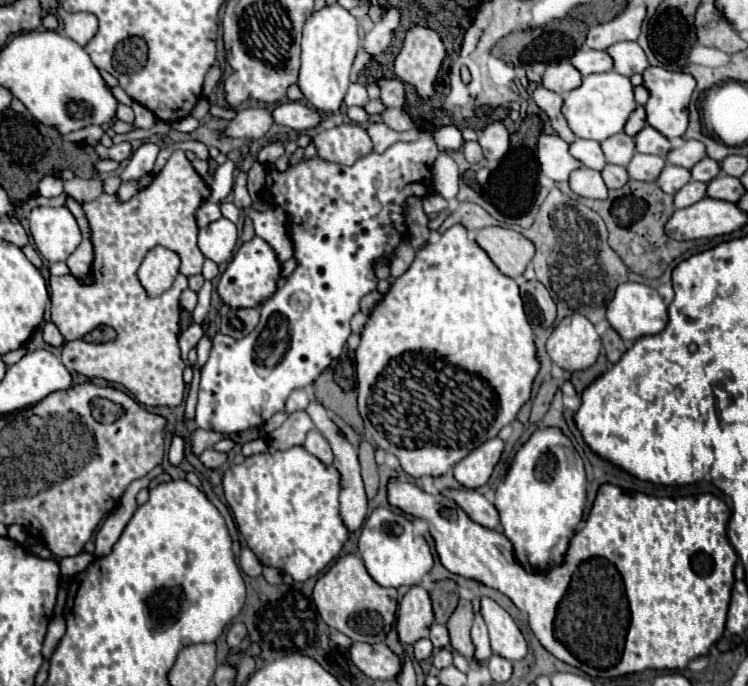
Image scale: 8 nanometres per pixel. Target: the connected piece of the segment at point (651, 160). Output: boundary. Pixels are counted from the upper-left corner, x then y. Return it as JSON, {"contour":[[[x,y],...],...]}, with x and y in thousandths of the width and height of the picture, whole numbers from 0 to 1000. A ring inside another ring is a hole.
{"contour":[[[852,222],[841,242],[838,242],[838,254],[846,262],[860,262],[860,265],[876,265],[876,259],[881,257],[881,248],[886,248],[889,236],[884,227],[876,224],[857,224]]]}

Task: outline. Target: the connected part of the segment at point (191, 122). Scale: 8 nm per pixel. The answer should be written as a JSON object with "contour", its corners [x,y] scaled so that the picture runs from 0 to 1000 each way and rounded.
{"contour":[[[254,168],[243,172],[242,175],[237,175],[237,178],[229,178],[231,188],[246,194],[258,192],[266,185],[266,182],[267,179]]]}

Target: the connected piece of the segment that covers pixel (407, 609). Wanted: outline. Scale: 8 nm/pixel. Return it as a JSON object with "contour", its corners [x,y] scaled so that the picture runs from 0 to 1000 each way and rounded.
{"contour":[[[549,854],[539,869],[531,892],[531,930],[536,939],[555,939],[571,930],[579,910],[579,886],[574,863],[563,854]]]}

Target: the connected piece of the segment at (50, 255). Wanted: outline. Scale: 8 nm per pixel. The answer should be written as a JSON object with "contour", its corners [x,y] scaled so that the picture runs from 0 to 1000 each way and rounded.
{"contour":[[[90,300],[44,303],[36,321],[44,353],[63,382],[87,382],[108,356],[106,327]]]}

